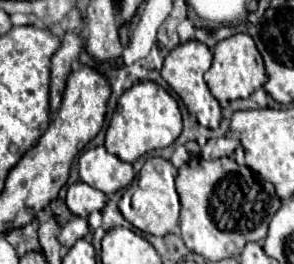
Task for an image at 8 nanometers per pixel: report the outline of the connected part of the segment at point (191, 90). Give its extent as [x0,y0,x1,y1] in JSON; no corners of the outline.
[161,40,221,128]

